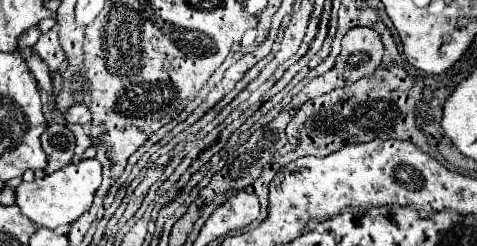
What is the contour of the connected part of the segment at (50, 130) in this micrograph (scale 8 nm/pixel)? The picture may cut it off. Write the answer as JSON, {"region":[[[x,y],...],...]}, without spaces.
{"region":[[[51,124],[51,126],[47,126],[47,130],[41,136],[41,146],[47,154],[45,174],[51,174],[57,168],[71,164],[73,150],[75,150],[75,136],[67,126]]]}

